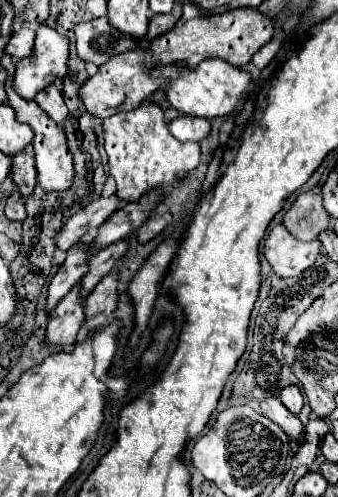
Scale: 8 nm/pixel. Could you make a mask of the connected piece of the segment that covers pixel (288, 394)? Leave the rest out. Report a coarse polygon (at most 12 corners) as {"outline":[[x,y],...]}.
{"outline":[[287,386],[279,392],[279,400],[299,414],[303,394],[297,386]]}

